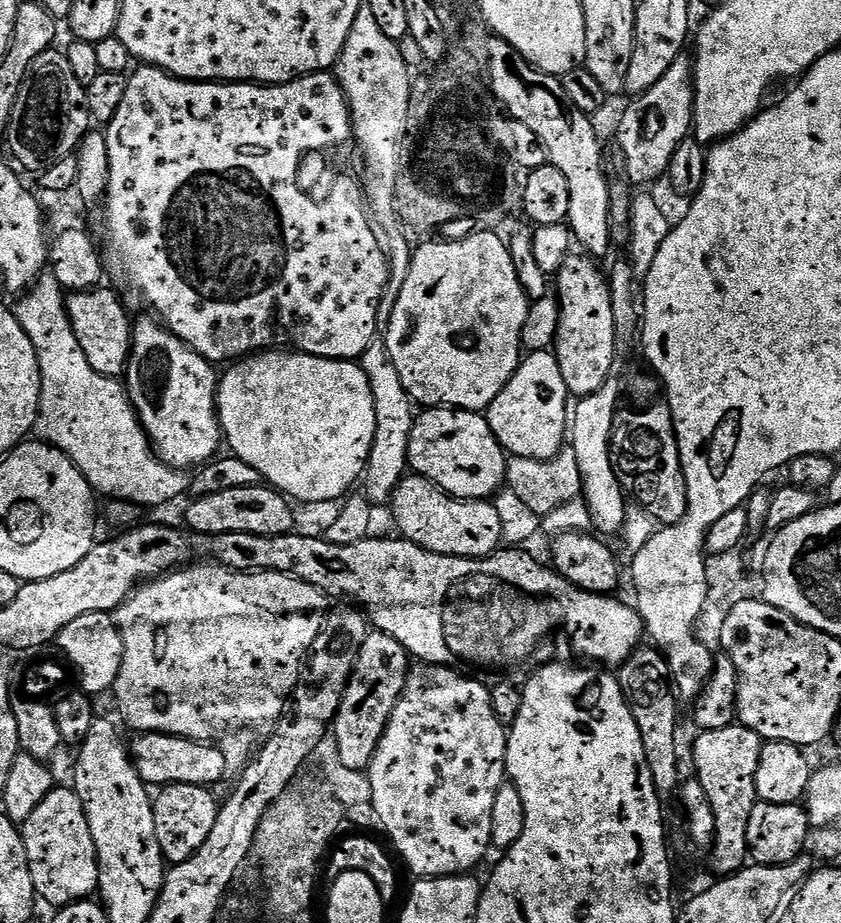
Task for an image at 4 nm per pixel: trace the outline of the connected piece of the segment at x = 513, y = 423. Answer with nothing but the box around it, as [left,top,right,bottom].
[486,351,570,460]

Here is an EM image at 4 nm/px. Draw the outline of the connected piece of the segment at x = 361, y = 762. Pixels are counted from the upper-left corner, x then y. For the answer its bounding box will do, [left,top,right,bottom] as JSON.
[334,631,409,772]

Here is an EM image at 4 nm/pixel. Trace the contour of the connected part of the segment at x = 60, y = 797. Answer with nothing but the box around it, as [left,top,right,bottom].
[22,787,100,906]

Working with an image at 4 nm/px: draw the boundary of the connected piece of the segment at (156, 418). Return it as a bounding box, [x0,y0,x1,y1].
[126,319,222,470]

